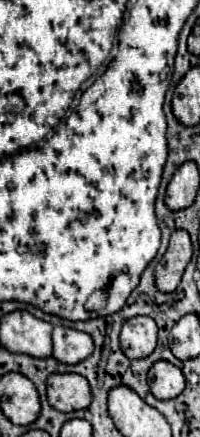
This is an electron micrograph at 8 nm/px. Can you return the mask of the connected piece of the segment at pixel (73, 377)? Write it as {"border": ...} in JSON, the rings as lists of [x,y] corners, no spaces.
{"border":[[[56,373],[46,381],[48,403],[58,411],[78,411],[90,405],[92,393],[86,377],[76,373]]]}

